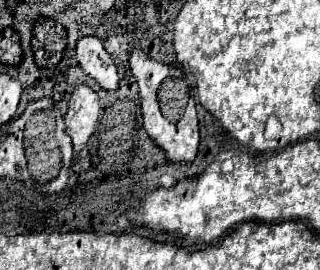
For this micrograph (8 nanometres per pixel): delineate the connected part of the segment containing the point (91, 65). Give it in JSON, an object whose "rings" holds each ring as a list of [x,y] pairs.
{"rings":[[[81,37],[75,49],[75,57],[79,61],[79,67],[93,77],[107,93],[113,93],[119,89],[119,75],[117,67],[113,65],[109,53],[95,37]]]}

